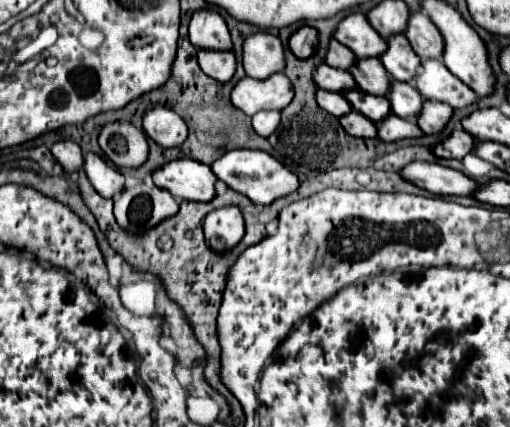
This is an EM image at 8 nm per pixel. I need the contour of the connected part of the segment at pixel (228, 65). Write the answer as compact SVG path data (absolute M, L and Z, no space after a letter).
M198 51L198 63L208 77L220 83L228 83L236 73L236 57L232 51Z

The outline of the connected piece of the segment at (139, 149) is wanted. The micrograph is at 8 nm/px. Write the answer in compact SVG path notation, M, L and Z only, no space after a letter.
M116 121L108 123L98 137L104 155L120 169L136 169L148 157L146 135L132 123Z

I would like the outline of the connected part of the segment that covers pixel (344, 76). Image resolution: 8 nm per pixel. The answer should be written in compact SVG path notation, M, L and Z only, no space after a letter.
M320 65L314 73L314 81L318 83L320 89L334 91L334 93L344 93L346 89L358 89L354 85L354 77L350 77L348 71L334 69L330 65Z

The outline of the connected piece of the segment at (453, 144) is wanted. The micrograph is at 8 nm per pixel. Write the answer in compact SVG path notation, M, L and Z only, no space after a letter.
M454 131L444 143L434 147L434 153L436 157L444 157L444 159L452 157L462 161L468 153L474 151L474 145L476 145L474 137L470 137L466 131Z

